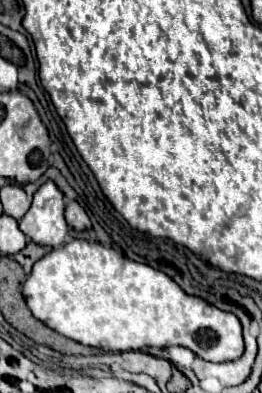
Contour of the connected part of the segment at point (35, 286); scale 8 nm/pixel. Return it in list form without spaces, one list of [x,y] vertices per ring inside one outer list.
[[[72,239],[38,259],[22,293],[34,317],[50,329],[82,345],[100,347],[104,351],[138,351],[144,347],[182,345],[198,357],[214,363],[234,361],[244,353],[242,325],[234,313],[222,311],[196,295],[184,293],[164,271],[132,261],[116,249],[108,249],[100,243],[88,243],[86,239]]]

